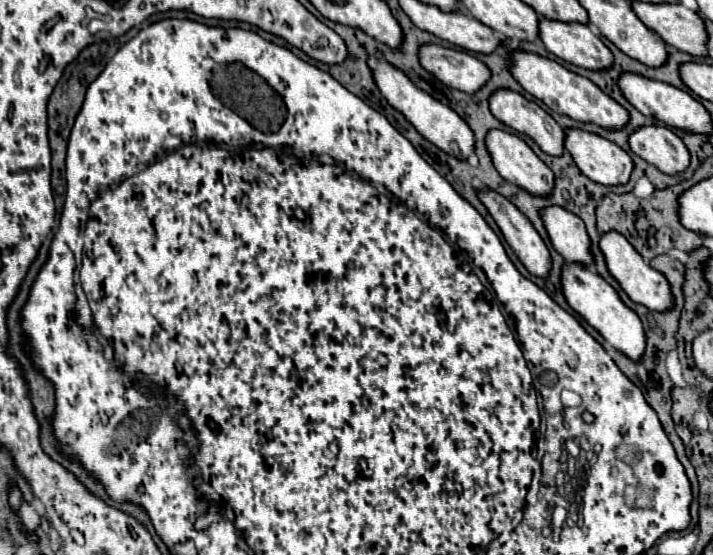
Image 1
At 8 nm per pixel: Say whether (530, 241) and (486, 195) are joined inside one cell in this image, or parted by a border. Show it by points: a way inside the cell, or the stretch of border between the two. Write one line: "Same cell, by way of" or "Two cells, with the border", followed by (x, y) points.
Same cell, by way of (512, 215)

